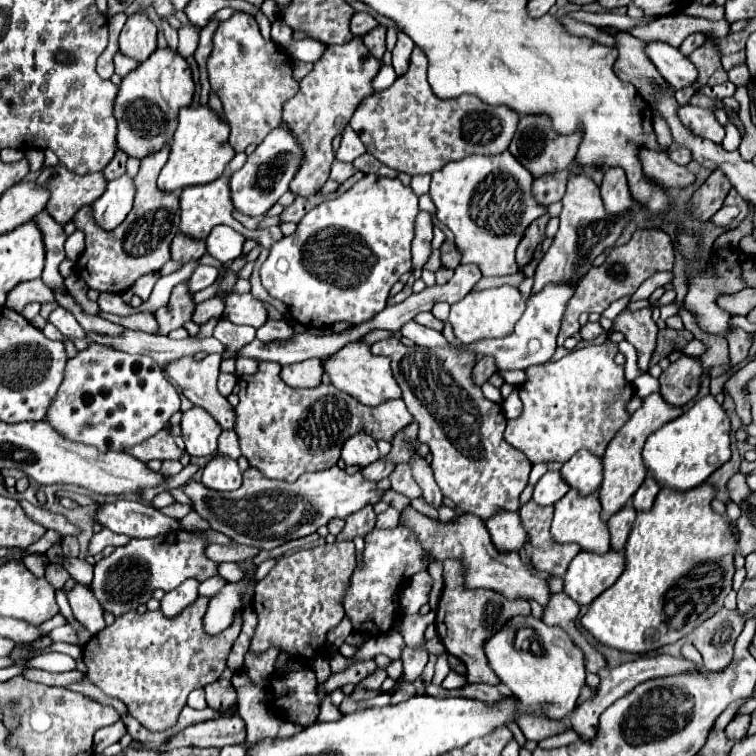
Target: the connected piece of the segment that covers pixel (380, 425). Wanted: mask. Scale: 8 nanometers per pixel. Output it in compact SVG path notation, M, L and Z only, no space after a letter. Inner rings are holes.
M262 361L252 377L238 381L240 403L236 407L236 434L241 453L250 465L258 467L270 479L296 481L306 471L326 469L340 459L346 437L366 431L376 441L390 441L412 421L402 399L388 399L378 407L368 407L332 385L294 389L280 379L280 369L278 363Z

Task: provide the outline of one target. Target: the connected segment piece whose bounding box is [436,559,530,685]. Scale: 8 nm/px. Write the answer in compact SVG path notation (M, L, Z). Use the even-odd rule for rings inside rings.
M454 559L444 561L444 591L436 611L436 633L444 643L446 651L458 657L468 673L466 679L470 683L498 683L496 673L486 665L486 657L482 657L482 641L500 629L514 615L530 615L530 603L522 599L508 599L494 589L466 589L460 563Z

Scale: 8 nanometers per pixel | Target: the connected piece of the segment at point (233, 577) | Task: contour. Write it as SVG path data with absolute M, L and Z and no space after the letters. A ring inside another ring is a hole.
M223 562L218 564L218 574L232 583L243 577L244 570L236 563Z

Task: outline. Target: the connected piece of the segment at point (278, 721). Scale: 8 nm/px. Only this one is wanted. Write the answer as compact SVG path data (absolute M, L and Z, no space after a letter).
M236 671L232 677L232 685L238 691L238 713L246 721L248 729L248 745L256 747L258 741L262 739L278 739L278 737L292 737L300 731L304 731L304 725L294 725L290 721L284 721L282 717L274 717L272 709L266 703L266 689L264 687L254 687L250 681L246 681L244 671Z

